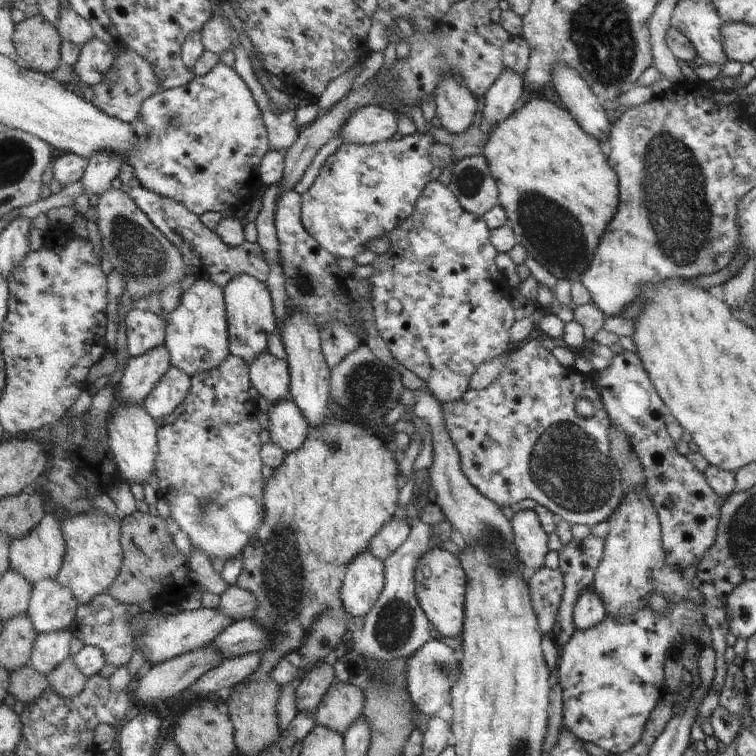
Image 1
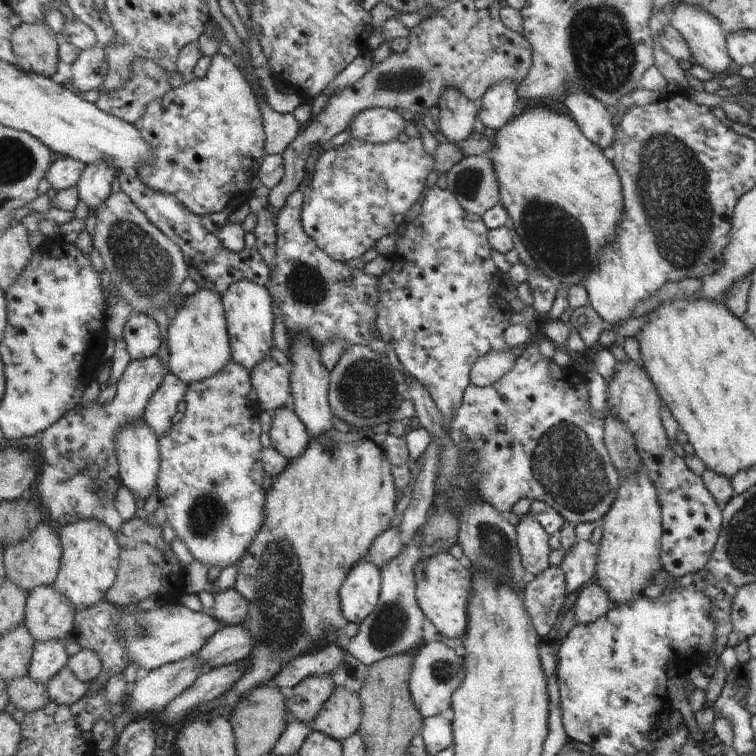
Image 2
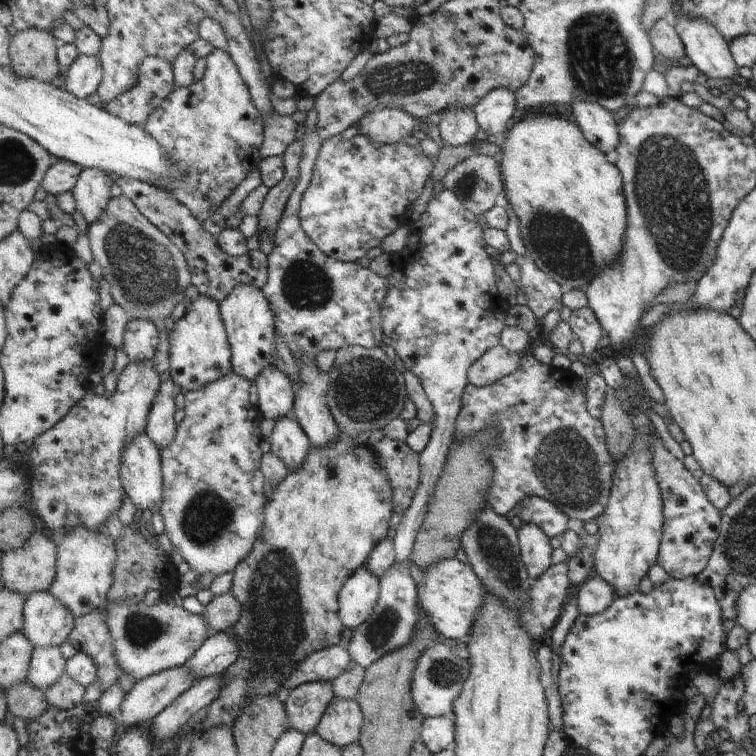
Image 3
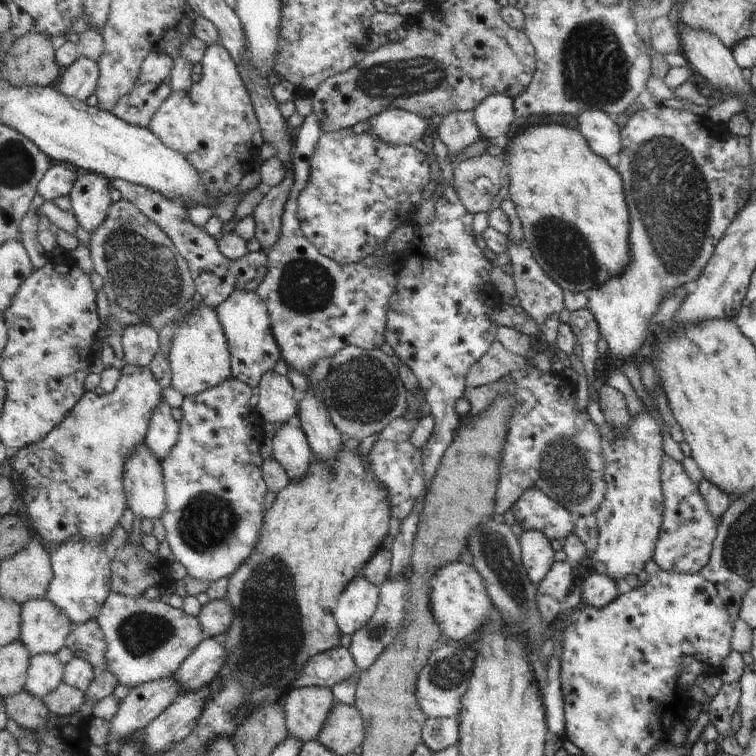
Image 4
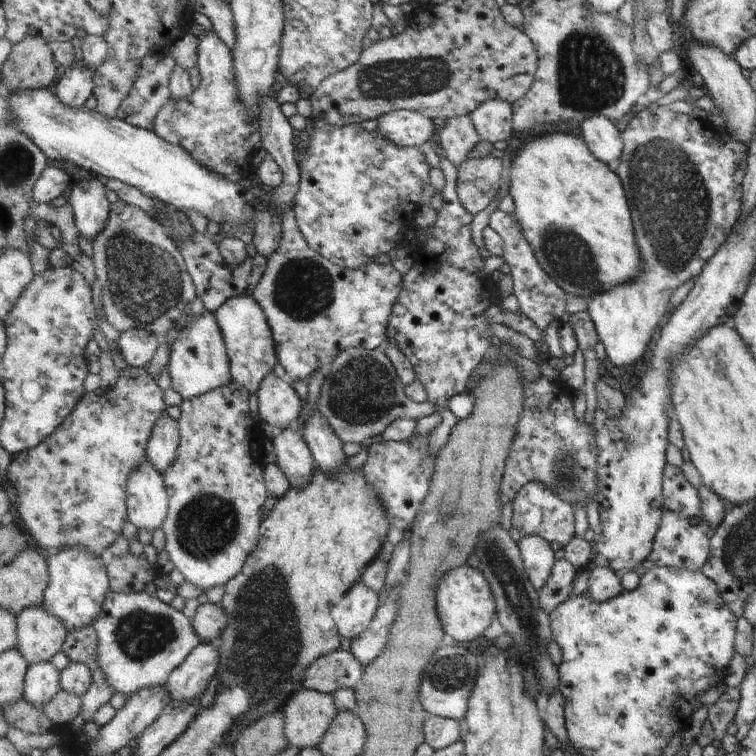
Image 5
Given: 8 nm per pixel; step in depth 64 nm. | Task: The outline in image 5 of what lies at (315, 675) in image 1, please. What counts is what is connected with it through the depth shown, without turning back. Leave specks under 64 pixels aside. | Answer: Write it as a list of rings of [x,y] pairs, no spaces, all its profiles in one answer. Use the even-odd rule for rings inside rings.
[[[307,688],[291,696],[283,712],[288,745],[299,752],[319,747],[327,730],[340,714],[331,693]]]

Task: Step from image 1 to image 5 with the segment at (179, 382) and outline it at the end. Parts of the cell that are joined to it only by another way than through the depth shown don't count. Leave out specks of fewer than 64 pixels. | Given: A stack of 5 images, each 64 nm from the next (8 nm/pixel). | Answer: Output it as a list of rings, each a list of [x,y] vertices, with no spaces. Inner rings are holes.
[[[165,414],[155,426],[148,444],[148,460],[163,476],[177,460],[180,446],[178,422]]]

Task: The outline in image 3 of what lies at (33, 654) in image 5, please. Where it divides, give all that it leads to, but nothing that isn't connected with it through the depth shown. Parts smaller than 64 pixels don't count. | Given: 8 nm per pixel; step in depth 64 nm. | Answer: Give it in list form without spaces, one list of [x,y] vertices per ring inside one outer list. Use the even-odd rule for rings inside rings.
[[[49,591],[35,592],[35,594],[26,598],[24,618],[24,627],[21,631],[27,634],[35,649],[51,648],[65,644],[75,628],[74,613]]]

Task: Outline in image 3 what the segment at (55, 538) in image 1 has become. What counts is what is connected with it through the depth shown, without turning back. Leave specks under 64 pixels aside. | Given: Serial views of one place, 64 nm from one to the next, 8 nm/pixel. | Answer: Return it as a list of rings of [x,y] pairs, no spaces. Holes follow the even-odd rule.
[[[35,531],[23,548],[15,548],[3,555],[3,586],[13,592],[19,592],[23,598],[35,592],[47,592],[58,575],[58,545],[53,544],[45,534]]]

